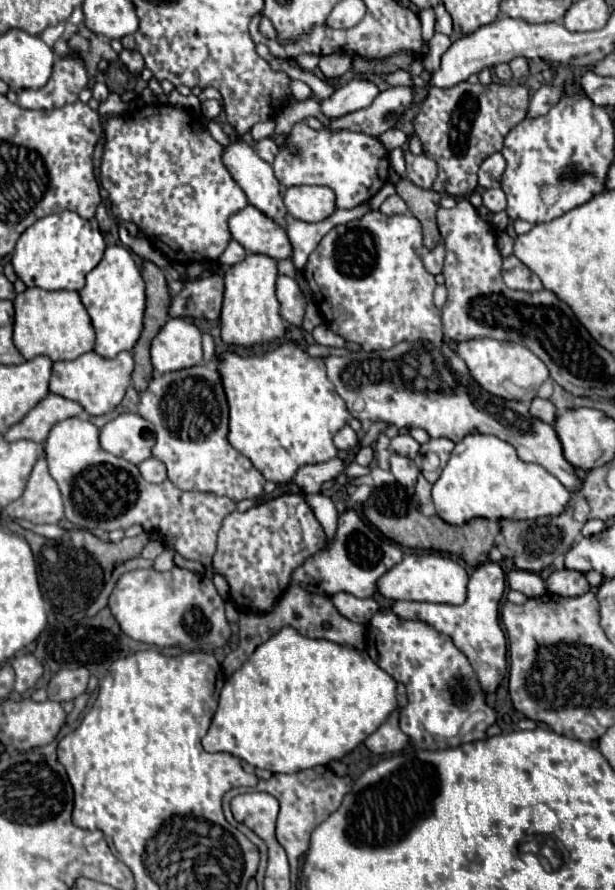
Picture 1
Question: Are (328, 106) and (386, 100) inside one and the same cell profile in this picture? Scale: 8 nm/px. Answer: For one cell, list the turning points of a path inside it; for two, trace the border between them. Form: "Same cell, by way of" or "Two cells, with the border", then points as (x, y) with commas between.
Two cells, with the border (331, 119), (343, 117), (347, 113), (369, 107), (380, 92)

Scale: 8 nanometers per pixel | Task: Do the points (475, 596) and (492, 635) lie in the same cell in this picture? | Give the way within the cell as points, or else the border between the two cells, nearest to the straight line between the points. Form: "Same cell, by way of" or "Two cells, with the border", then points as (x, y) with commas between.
Same cell, by way of (484, 616)

